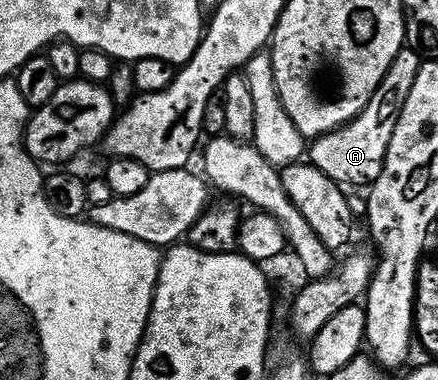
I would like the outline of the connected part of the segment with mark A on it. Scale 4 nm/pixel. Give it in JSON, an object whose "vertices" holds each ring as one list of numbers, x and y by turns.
{"vertices":[[402,46,399,54,387,66,387,74,379,82,375,94,363,106,363,110,346,124,336,128,334,132,323,132,308,145,307,160,327,178,339,185,362,184,368,186,383,170,383,162,387,154,387,146,391,142,391,134,395,134,395,122,401,113,407,94,411,94,411,86,415,83,415,74,419,70,422,57,412,47]]}

